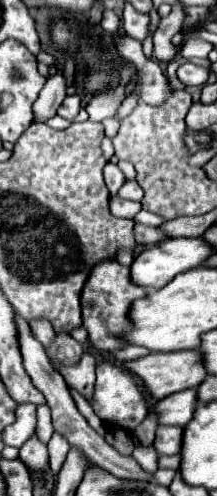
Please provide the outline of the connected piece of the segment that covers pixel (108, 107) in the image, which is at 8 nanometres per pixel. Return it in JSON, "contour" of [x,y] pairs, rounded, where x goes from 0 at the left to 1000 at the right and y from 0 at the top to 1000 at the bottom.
{"contour":[[[530,173],[512,181],[438,190],[392,218],[410,226],[410,242],[419,246],[465,246],[484,238],[521,238],[539,218],[558,214],[567,198],[576,198],[576,181],[558,173]]]}

